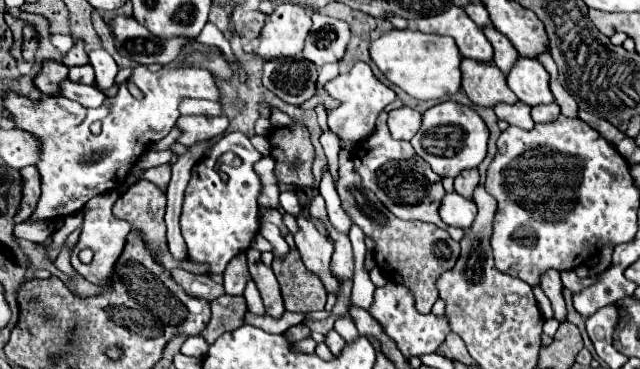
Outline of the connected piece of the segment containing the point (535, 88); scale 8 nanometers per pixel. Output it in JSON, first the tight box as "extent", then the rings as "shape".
{"extent":[506,57,554,107],"shape":[[[520,57],[506,79],[508,79],[508,87],[514,91],[514,95],[530,107],[554,101],[554,95],[548,85],[550,75],[538,59]]]}

